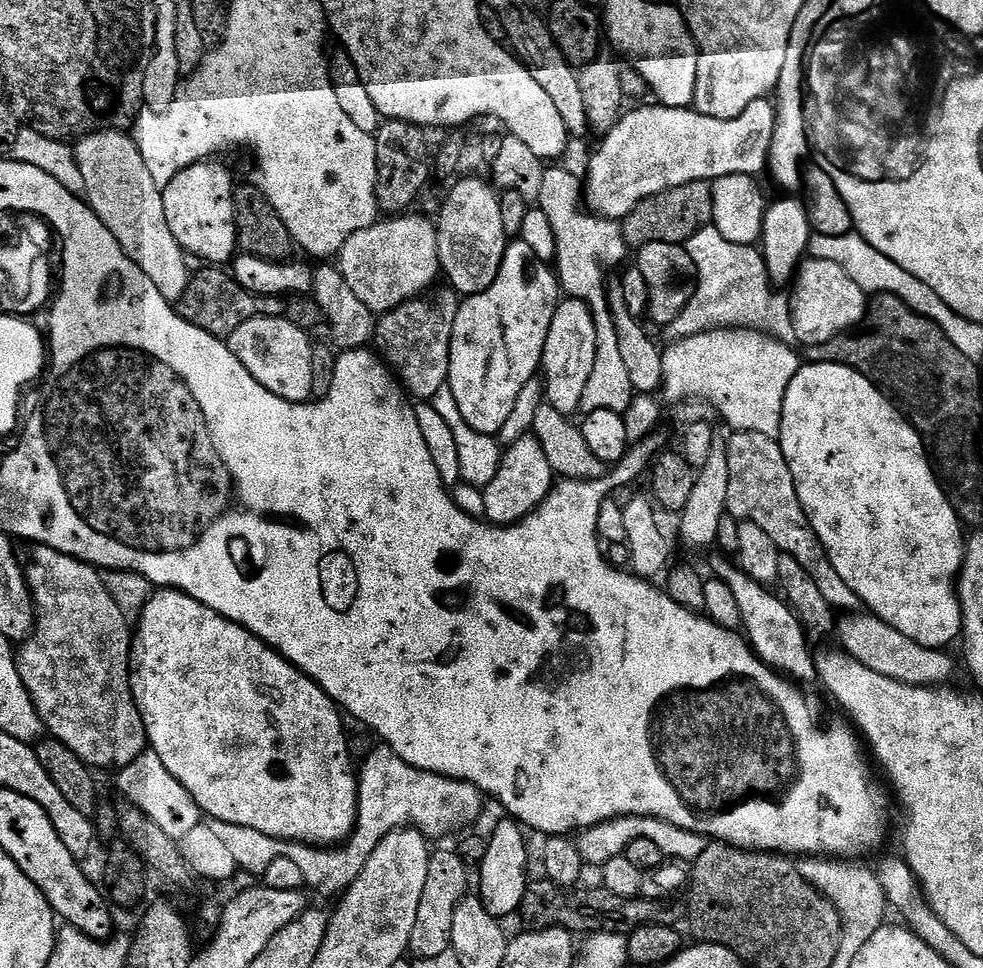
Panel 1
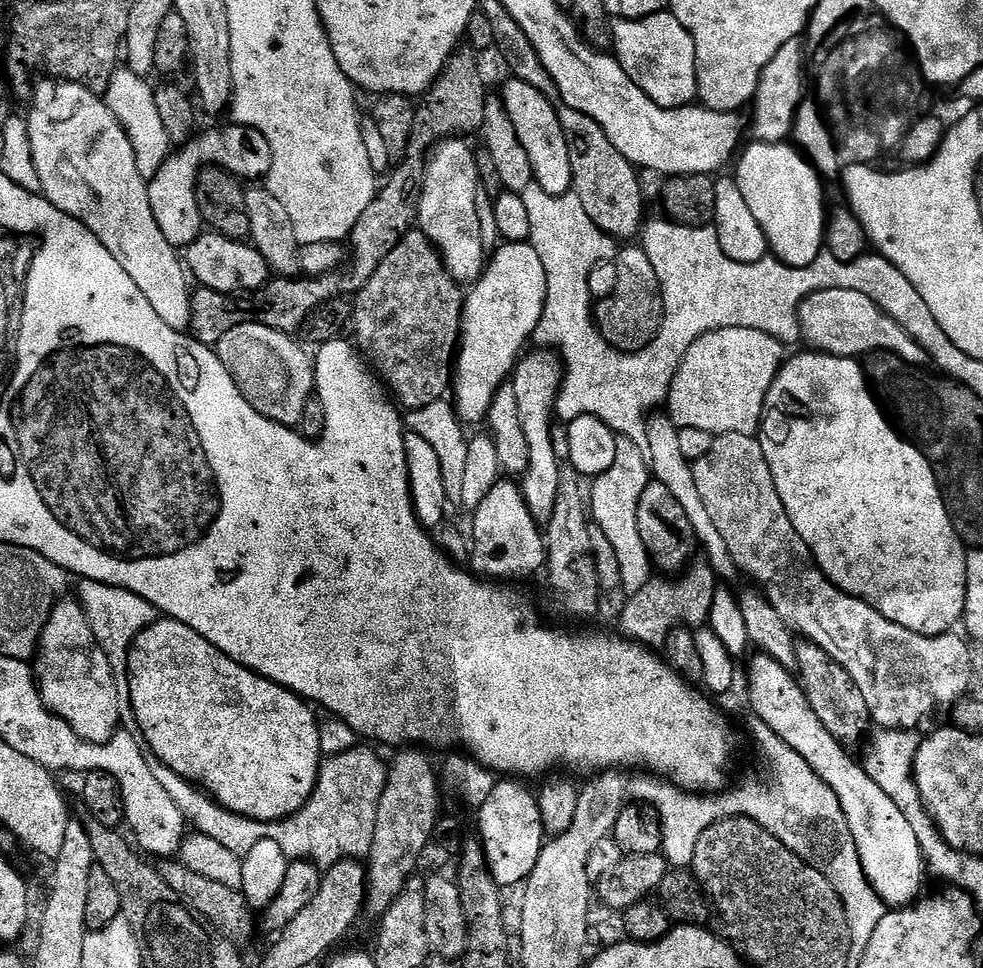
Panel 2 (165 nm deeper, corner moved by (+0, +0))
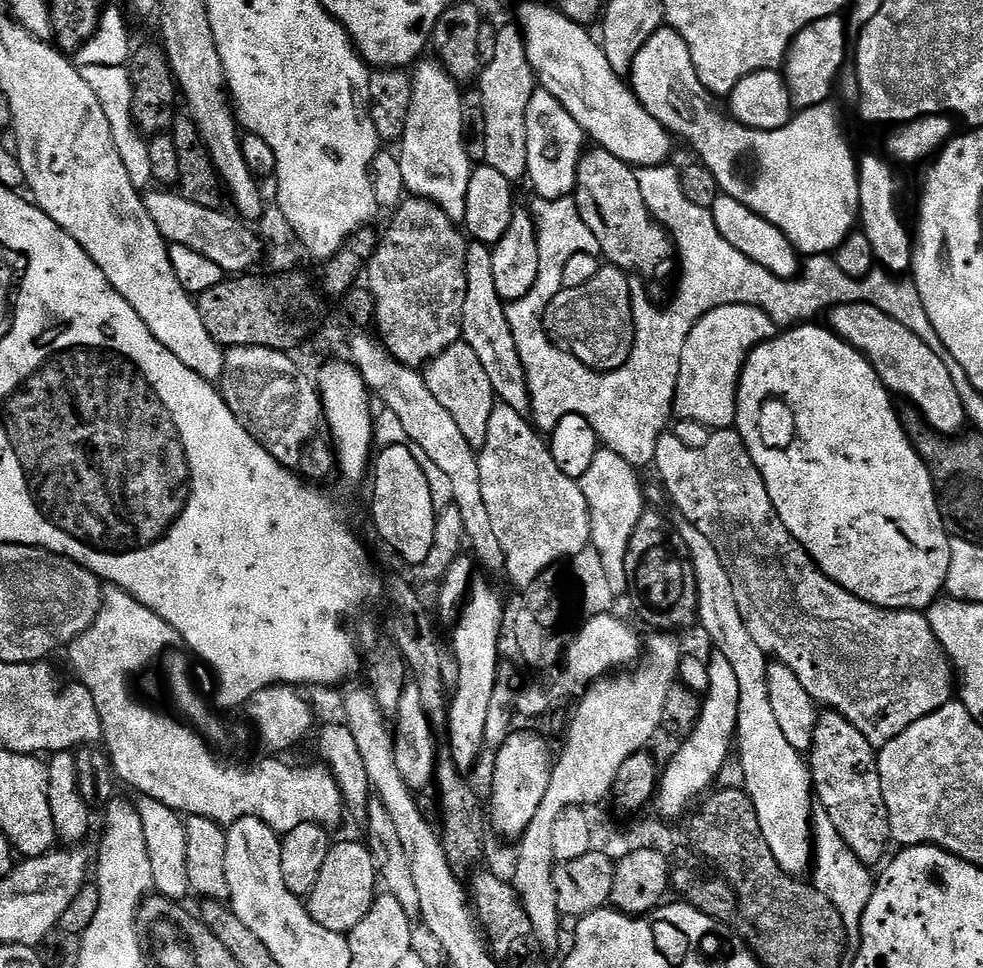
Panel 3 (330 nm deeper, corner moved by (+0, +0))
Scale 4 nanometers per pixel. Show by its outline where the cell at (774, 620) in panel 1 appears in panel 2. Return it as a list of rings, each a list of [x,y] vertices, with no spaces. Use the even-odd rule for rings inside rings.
[[[756,654],[756,657],[748,664],[748,700],[752,703],[752,716],[761,720],[790,750],[798,750],[806,762],[810,762],[810,770],[838,794],[838,802],[842,806],[842,814],[846,818],[846,826],[852,835],[852,841],[858,852],[860,865],[864,871],[865,878],[870,882],[870,886],[884,899],[885,905],[893,909],[903,908],[915,901],[921,895],[920,886],[926,877],[926,865],[924,855],[920,853],[918,846],[918,834],[914,834],[914,826],[906,822],[906,814],[902,814],[900,807],[866,774],[863,763],[859,759],[854,760],[847,752],[845,745],[836,740],[824,726],[818,722],[818,714],[810,706],[806,698],[804,689],[800,686],[799,679],[793,673],[780,665],[777,660],[763,654]]]

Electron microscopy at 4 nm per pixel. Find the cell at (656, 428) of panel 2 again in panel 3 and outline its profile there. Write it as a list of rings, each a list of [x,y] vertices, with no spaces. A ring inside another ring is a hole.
[[[691,526],[679,529],[680,537],[690,550],[694,566],[696,593],[698,594],[698,624],[713,640],[715,651],[721,652],[734,666],[738,674],[738,726],[736,727],[735,747],[740,752],[739,767],[742,769],[742,782],[748,797],[752,800],[758,814],[758,826],[766,844],[780,866],[791,876],[804,878],[809,875],[814,864],[814,845],[812,843],[812,817],[814,815],[814,785],[809,761],[790,742],[774,719],[770,707],[770,686],[768,685],[769,657],[750,638],[742,610],[738,610],[738,598],[734,596],[734,586],[720,552],[702,530]]]

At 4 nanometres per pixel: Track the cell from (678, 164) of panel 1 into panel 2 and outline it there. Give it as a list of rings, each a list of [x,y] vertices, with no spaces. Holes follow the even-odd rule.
[[[799,39],[786,42],[774,58],[766,66],[766,70],[760,76],[758,90],[750,105],[750,132],[757,141],[762,144],[778,144],[787,141],[793,135],[796,123],[796,111],[800,109],[800,103],[804,101],[806,77],[804,74],[804,45]]]

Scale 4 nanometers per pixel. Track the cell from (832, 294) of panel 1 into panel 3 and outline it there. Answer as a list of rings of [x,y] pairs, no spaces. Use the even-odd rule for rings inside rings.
[[[843,304],[831,309],[830,327],[852,348],[867,356],[872,369],[880,375],[880,381],[897,397],[912,400],[911,407],[924,417],[924,423],[941,436],[955,437],[965,427],[962,398],[958,398],[958,386],[954,386],[952,369],[943,356],[934,354],[918,334],[906,330],[902,322],[882,314],[878,306],[869,304]]]

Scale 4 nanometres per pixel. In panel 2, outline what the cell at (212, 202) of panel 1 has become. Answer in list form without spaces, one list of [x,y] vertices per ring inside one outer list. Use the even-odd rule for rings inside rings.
[[[232,122],[229,125],[229,128],[216,128],[213,132],[201,131],[193,135],[187,144],[177,147],[169,155],[158,174],[154,174],[154,178],[148,181],[150,210],[154,210],[154,222],[158,222],[158,230],[162,230],[166,242],[170,242],[174,249],[187,250],[201,236],[202,219],[196,188],[203,169],[224,169],[244,182],[263,181],[272,169],[270,142],[266,142],[264,135],[257,128],[245,124]]]

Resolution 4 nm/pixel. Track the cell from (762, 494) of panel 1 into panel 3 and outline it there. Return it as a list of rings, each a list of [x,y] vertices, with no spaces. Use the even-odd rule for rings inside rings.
[[[722,428],[713,431],[709,442],[702,449],[689,448],[673,434],[660,436],[656,443],[655,468],[657,474],[660,475],[661,482],[659,481],[659,483],[662,485],[663,491],[667,495],[668,492],[672,495],[673,502],[680,507],[681,512],[688,519],[685,521],[691,527],[702,530],[702,534],[706,534],[706,538],[710,538],[713,546],[719,550],[722,562],[732,579],[734,596],[738,598],[738,610],[742,610],[742,618],[746,622],[746,630],[750,630],[750,638],[754,638],[754,642],[758,642],[758,646],[762,649],[765,656],[775,658],[790,670],[794,670],[794,674],[798,674],[798,682],[802,682],[802,686],[806,686],[810,698],[816,701],[817,705],[842,713],[851,724],[858,726],[858,730],[862,730],[862,734],[874,746],[882,746],[886,742],[890,742],[898,734],[902,734],[902,730],[906,730],[906,726],[918,722],[918,718],[926,718],[926,714],[934,714],[934,710],[938,710],[950,703],[954,696],[954,669],[952,661],[944,653],[944,647],[934,634],[927,615],[920,610],[879,608],[862,598],[858,598],[854,594],[850,594],[842,586],[834,583],[814,563],[811,556],[808,555],[808,551],[794,538],[794,534],[790,534],[790,530],[786,530],[782,518],[778,518],[778,510],[774,510],[774,502],[770,502],[770,490],[766,490],[766,482],[762,478],[758,466],[754,466],[754,458],[750,458],[746,442],[742,442],[739,432],[732,428]]]

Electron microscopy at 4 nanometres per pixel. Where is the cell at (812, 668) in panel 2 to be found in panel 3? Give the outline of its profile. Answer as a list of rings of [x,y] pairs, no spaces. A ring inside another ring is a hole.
[[[824,710],[817,715],[810,753],[815,797],[822,810],[830,814],[830,820],[837,827],[838,834],[842,834],[848,849],[869,866],[879,865],[885,859],[884,851],[892,840],[877,755],[877,749],[865,738],[862,730],[858,730],[858,726],[851,724],[842,713]]]

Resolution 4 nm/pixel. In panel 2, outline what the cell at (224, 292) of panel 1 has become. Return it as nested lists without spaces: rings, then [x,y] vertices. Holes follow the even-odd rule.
[[[457,50],[449,58],[444,69],[440,71],[440,77],[424,93],[422,97],[424,105],[421,103],[417,107],[414,126],[410,130],[410,142],[406,146],[406,154],[401,160],[395,161],[390,175],[384,181],[389,180],[385,184],[383,181],[376,197],[372,199],[370,206],[366,206],[366,210],[362,210],[362,218],[358,218],[356,227],[352,229],[350,244],[356,247],[356,257],[353,258],[352,265],[350,265],[350,260],[347,266],[341,267],[335,272],[325,272],[323,276],[269,279],[268,283],[249,299],[253,300],[245,308],[239,308],[235,304],[236,300],[231,295],[219,293],[218,290],[206,287],[197,287],[192,292],[192,309],[190,310],[190,322],[188,323],[190,334],[195,340],[214,346],[222,338],[222,334],[226,334],[226,330],[234,330],[234,326],[243,324],[247,320],[257,324],[265,324],[279,332],[296,334],[296,332],[299,333],[303,329],[304,323],[310,318],[310,314],[314,314],[314,310],[318,310],[318,306],[322,306],[327,300],[334,300],[343,297],[345,294],[360,292],[362,286],[366,286],[366,282],[370,282],[370,278],[374,274],[374,270],[378,270],[382,258],[386,258],[386,254],[390,254],[390,250],[394,250],[394,246],[398,246],[398,242],[402,242],[405,234],[413,231],[414,225],[417,223],[416,206],[418,203],[418,193],[420,187],[424,185],[424,168],[428,164],[430,150],[435,148],[442,140],[471,137],[471,132],[478,131],[483,124],[485,127],[486,121],[489,119],[488,88],[484,85],[484,76],[480,73],[479,66],[476,65],[475,54],[464,51]]]

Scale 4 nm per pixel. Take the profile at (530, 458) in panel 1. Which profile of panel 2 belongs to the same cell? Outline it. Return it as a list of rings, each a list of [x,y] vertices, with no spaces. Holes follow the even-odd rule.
[[[501,478],[482,498],[482,506],[478,506],[475,512],[471,513],[472,531],[472,552],[470,557],[470,568],[475,575],[487,578],[493,582],[512,582],[515,576],[532,576],[536,571],[543,569],[546,564],[546,536],[541,525],[532,519],[530,510],[524,501],[524,489],[519,483],[516,484],[512,478]]]

